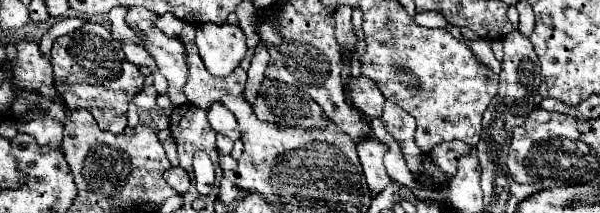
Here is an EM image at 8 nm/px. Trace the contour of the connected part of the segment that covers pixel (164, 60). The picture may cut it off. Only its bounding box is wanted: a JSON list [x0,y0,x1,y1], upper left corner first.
[139,21,187,105]

